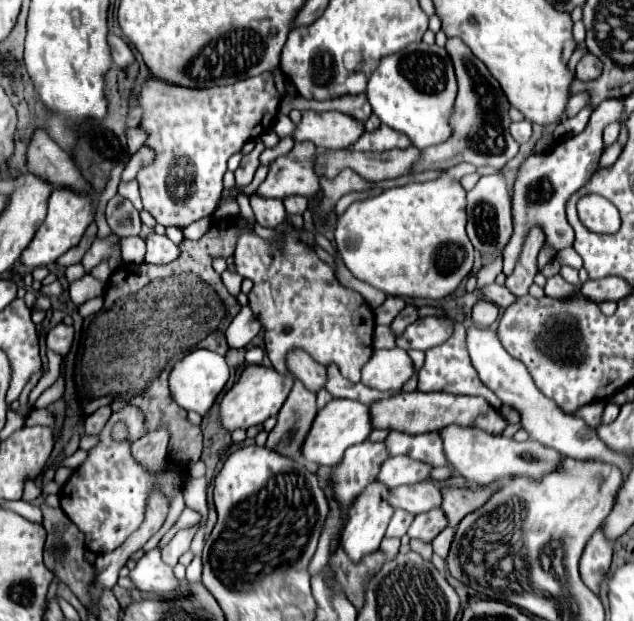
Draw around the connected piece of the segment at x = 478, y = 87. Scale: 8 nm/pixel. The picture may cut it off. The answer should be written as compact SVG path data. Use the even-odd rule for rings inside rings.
M448 39L446 51L452 57L458 77L456 111L452 115L454 135L446 143L424 149L414 173L422 173L426 169L450 169L460 163L470 163L474 167L488 165L494 169L502 169L518 153L518 143L512 139L508 131L510 103L502 93L498 81L486 69L486 65L480 59L476 59L460 39Z

